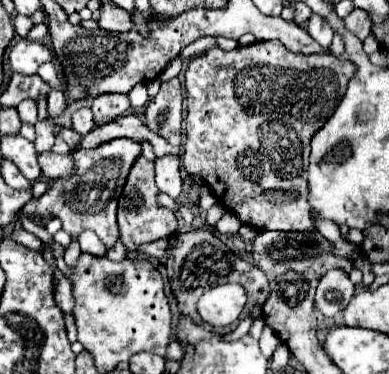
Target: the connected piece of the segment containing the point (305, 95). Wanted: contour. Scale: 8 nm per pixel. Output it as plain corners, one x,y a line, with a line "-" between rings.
257,41
247,47
237,47
233,51
221,51
221,49
211,49
211,53
193,57
187,65
185,71
185,89
187,89
187,119
185,119
185,129
187,129
187,139
185,139
185,155
183,155
183,165
187,173
199,175
215,193
221,205
225,209
233,211
243,223
253,225
259,231
267,229
277,229
277,231
315,231
315,215
313,207
309,205
309,189
307,189
307,165
309,165
309,143
311,137
325,125
325,121
335,113
339,101
345,95
349,79
355,75
355,65
349,59
339,59
329,53
319,53
319,55
301,55
301,53
291,53
287,51
279,41

